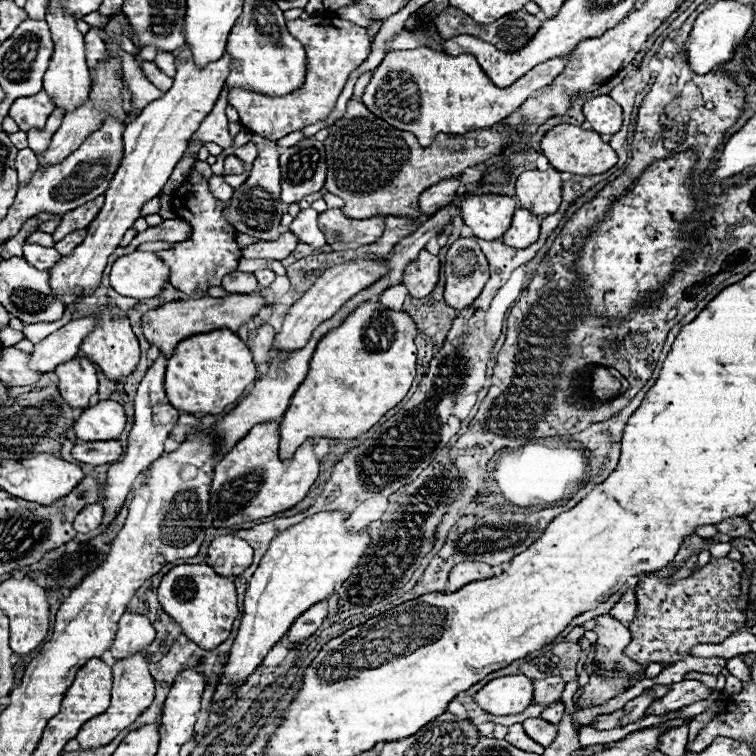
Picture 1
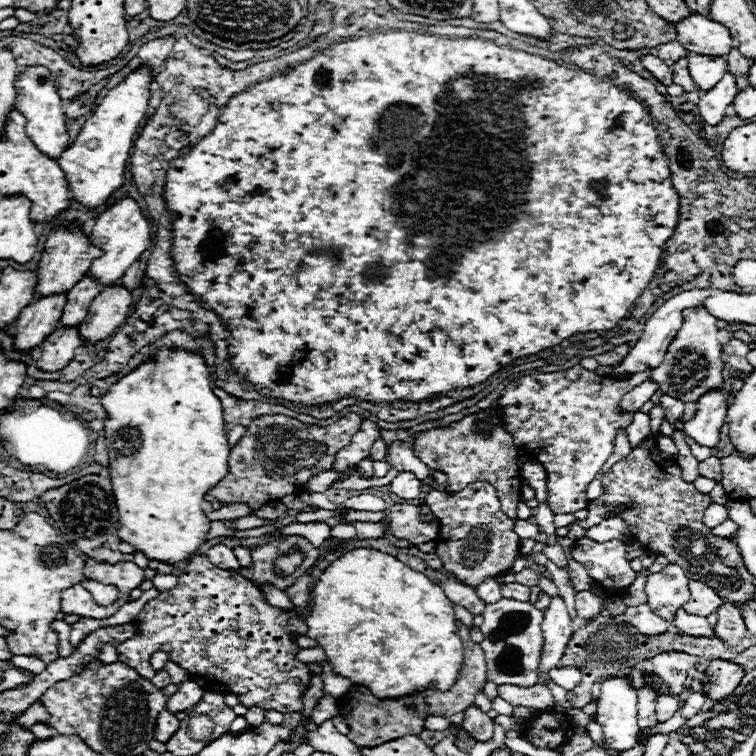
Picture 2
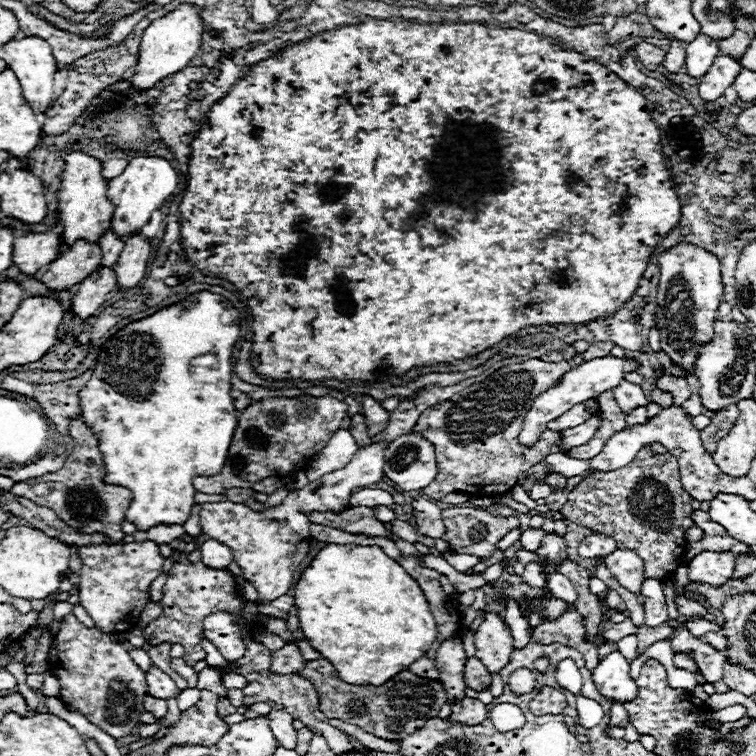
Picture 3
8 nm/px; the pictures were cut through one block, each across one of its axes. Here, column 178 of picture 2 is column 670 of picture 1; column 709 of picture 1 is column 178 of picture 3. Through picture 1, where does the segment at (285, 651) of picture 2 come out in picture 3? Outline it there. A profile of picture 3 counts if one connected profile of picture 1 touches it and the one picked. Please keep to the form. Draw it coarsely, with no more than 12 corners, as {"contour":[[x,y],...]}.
{"contour":[[182,558],[168,572],[150,646],[182,644],[206,658],[204,618],[240,620],[246,598],[228,568]]}

